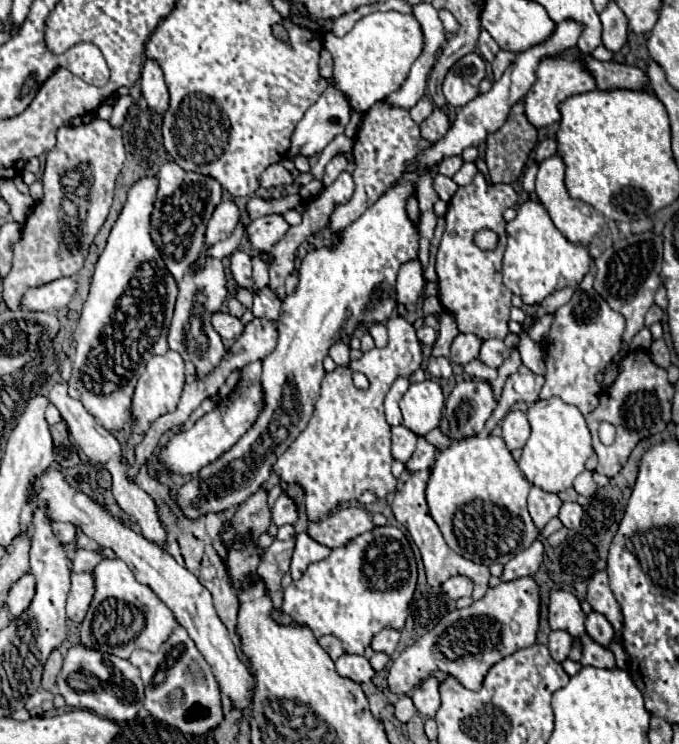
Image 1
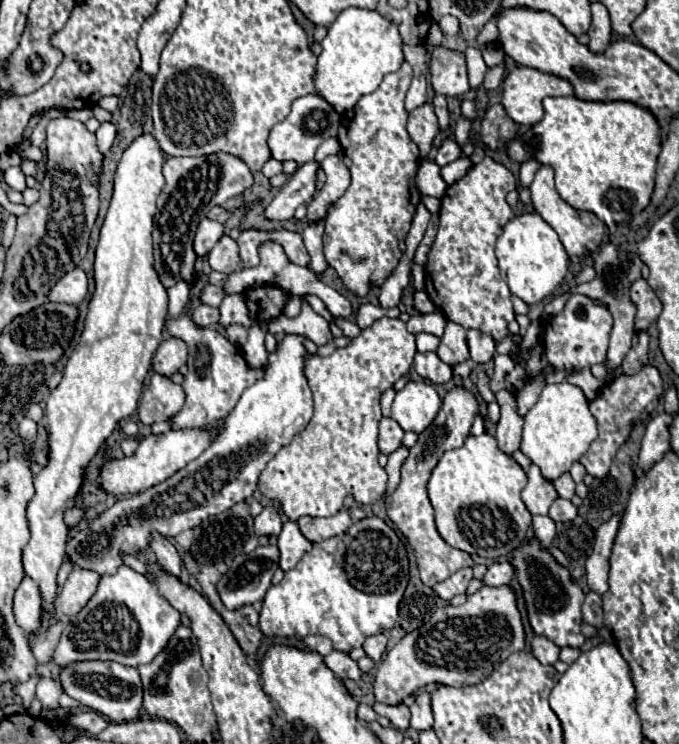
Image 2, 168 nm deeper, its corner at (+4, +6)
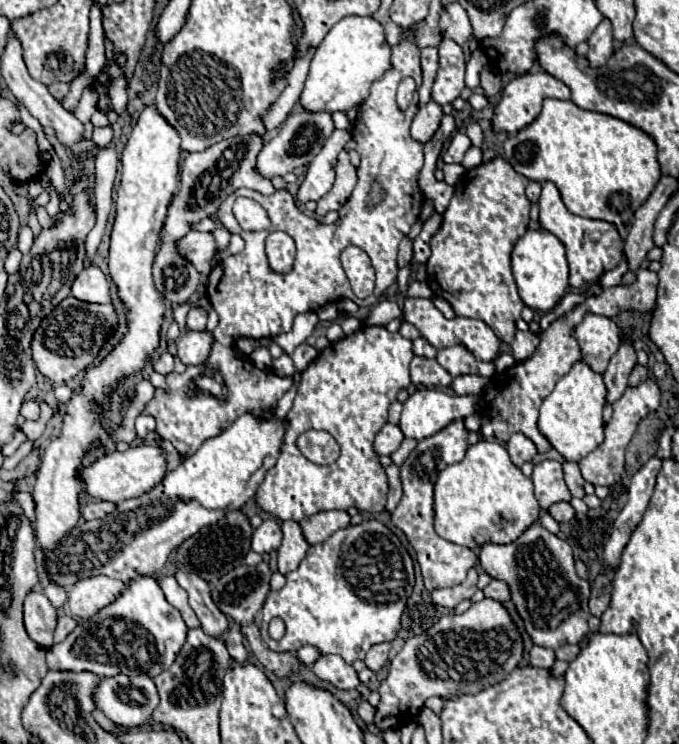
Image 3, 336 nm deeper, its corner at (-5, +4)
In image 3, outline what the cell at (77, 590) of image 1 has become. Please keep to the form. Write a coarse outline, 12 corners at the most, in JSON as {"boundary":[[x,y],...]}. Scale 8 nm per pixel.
{"boundary":[[104,575],[68,589],[72,615],[88,619],[112,603],[124,583]]}

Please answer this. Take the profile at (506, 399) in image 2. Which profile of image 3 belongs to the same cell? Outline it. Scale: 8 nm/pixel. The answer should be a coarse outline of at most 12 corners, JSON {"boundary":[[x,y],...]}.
{"boundary":[[514,433],[506,449],[514,465],[532,461],[536,445]]}

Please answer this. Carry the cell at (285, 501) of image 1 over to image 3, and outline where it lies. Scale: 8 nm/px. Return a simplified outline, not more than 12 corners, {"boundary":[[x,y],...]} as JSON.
{"boundary":[[266,519],[252,537],[256,553],[270,553],[282,543],[276,519]]}

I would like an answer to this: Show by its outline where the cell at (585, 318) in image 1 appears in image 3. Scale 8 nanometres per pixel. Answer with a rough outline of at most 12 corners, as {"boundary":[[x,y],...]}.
{"boundary":[[584,315],[574,329],[582,361],[604,373],[620,345],[618,325]]}

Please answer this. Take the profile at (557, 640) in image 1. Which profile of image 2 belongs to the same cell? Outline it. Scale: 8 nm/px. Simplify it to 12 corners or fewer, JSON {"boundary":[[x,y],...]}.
{"boundary":[[533,637],[531,653],[543,665],[559,659],[559,647]]}

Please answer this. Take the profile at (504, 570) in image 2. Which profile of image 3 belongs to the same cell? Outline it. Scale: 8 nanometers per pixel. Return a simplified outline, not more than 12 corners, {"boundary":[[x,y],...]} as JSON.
{"boundary":[[492,579],[484,595],[506,603],[510,599],[508,583]]}

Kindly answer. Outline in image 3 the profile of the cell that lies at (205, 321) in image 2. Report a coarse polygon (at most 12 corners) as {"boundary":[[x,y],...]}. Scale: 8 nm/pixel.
{"boundary":[[192,309],[188,313],[188,329],[204,331],[204,309]]}

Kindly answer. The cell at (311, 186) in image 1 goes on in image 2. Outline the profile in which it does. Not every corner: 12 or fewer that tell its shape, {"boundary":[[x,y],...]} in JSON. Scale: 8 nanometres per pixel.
{"boundary":[[319,163],[301,165],[265,217],[287,221],[317,191]]}

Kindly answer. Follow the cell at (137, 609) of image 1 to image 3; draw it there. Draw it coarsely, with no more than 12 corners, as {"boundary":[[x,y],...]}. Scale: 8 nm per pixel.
{"boundary":[[158,581],[46,651],[50,671],[154,677],[186,639]]}

